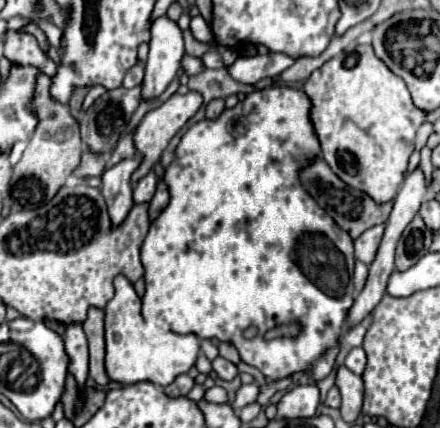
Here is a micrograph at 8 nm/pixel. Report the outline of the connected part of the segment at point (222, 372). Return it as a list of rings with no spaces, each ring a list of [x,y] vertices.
[[[223,357],[213,359],[213,371],[215,371],[221,379],[227,379],[227,381],[231,381],[231,379],[237,375],[237,367],[235,367],[231,361],[223,359]]]

